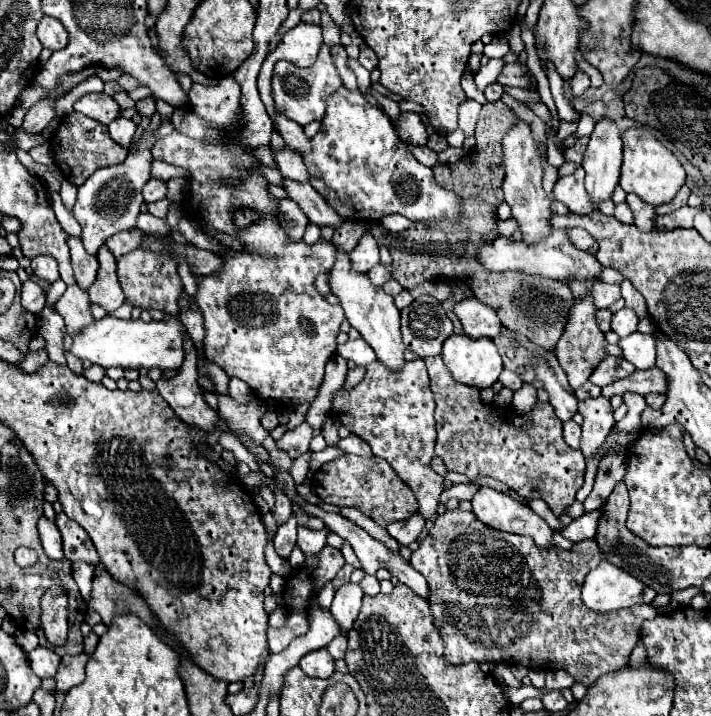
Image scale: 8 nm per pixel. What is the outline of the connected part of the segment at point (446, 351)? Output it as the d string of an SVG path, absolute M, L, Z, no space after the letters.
M449 336L443 344L443 362L461 384L475 388L489 388L495 384L503 370L497 346L489 338L469 338L469 336Z

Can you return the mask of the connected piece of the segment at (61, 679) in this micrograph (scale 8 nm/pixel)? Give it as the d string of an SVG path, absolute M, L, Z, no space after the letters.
M85 652L77 654L77 656L65 656L61 660L59 672L55 676L57 690L67 692L69 688L81 684L85 680L85 664L87 664L87 660L89 660L89 656Z

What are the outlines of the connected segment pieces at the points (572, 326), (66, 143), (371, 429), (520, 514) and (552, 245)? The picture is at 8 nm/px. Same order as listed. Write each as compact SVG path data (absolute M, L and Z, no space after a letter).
M589 296L577 304L573 304L571 312L569 312L569 320L565 326L565 332L561 336L561 340L555 346L555 356L561 364L561 368L565 370L571 388L579 388L583 382L589 380L593 368L597 368L597 364L605 358L605 334L599 330L597 322L595 322L595 308L593 302L589 300Z
M71 112L61 118L61 126L55 132L55 138L51 138L51 154L65 180L73 182L75 186L81 186L95 170L121 164L127 156L127 150L111 140L109 132L103 130L101 122L91 120L81 112Z
M417 358L413 362L405 362L405 366L401 366L399 370L387 368L379 360L371 362L367 366L363 380L357 386L353 386L353 388L341 386L333 394L333 410L331 410L331 416L341 426L345 426L351 434L359 436L361 440L365 440L373 448L373 454L379 458L385 458L393 466L397 476L401 480L405 480L405 484L411 488L411 492L417 498L417 504L419 504L417 512L425 520L435 516L435 510L439 504L439 494L443 492L443 476L433 472L429 466L429 462L433 458L433 448L435 448L433 410L435 410L435 400L433 400L433 394L429 388L429 376L427 376L425 362L421 358Z
M483 486L471 500L473 514L487 526L511 534L525 534L535 540L537 546L553 546L553 530L543 518L539 518L529 506L515 502L513 498Z
M565 228L561 230L553 230L547 238L539 240L537 244L527 244L527 242L517 242L513 238L497 238L493 244L483 246L479 250L479 262L483 264L483 268L493 270L493 272L505 272L505 270L523 270L527 274L541 274L547 278L555 278L555 280L599 280L601 274L601 264L597 262L595 256L581 252L577 248L573 248L573 244L569 244L567 232Z

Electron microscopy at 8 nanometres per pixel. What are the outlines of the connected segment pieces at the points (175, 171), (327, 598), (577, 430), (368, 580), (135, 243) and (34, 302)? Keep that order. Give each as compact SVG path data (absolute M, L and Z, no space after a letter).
M155 160L155 162L153 162L153 176L155 176L155 178L161 178L161 180L169 180L169 178L173 178L173 176L189 176L189 172L183 170L183 168L171 166L171 164L167 164L167 162Z
M329 581L325 584L322 590L317 594L317 602L321 609L328 610L332 604L335 591L333 590L332 582Z
M573 420L565 422L565 424L563 424L563 436L565 436L565 442L567 442L571 448L579 450L579 440L581 440L581 426L579 426L579 424L575 424Z
M365 574L365 576L363 576L363 580L359 582L359 586L361 586L361 588L363 588L363 592L365 592L365 594L369 594L369 596L380 593L380 582L375 578L375 576Z
M139 228L129 232L117 232L107 240L107 248L115 254L115 258L119 258L123 254L137 250L143 244L143 238L145 238L145 232Z
M31 280L23 282L21 304L23 304L25 310L29 310L29 312L33 312L33 314L41 312L41 310L45 308L45 290L43 290L39 284L31 282Z

